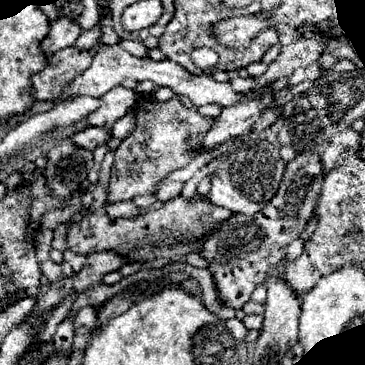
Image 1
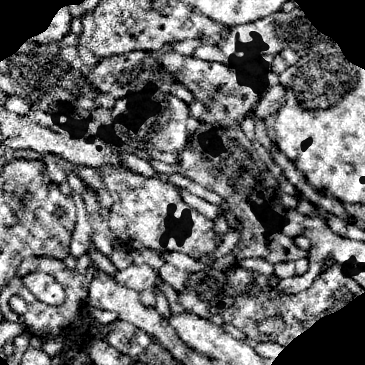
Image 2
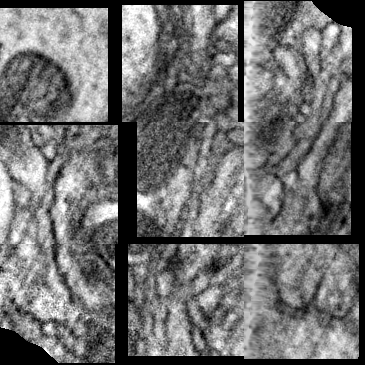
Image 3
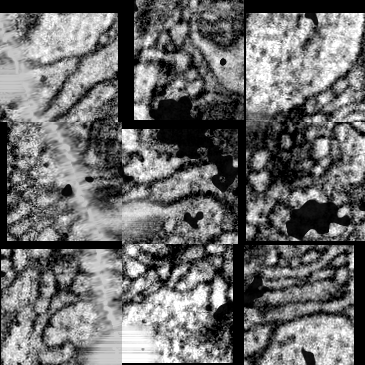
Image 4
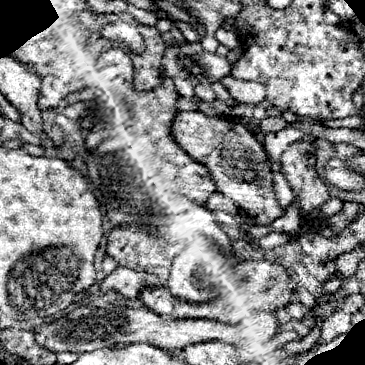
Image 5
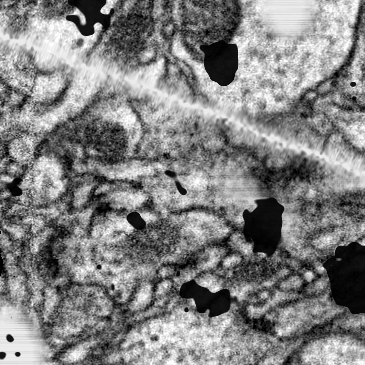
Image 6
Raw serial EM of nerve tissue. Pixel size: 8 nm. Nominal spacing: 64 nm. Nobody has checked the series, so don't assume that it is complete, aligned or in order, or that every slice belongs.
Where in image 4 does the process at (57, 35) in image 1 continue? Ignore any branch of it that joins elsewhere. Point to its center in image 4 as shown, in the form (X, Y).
(252, 343)

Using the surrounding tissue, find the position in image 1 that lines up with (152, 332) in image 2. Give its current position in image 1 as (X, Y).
(58, 94)

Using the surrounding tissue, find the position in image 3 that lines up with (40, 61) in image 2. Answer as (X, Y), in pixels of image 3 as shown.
(90, 352)

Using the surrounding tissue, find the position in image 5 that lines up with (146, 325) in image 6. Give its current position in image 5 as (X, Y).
(311, 111)

